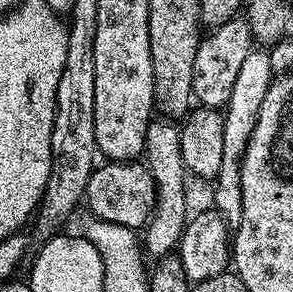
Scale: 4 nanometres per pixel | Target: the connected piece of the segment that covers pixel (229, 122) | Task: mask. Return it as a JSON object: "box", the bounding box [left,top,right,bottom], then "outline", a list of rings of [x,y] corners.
{"box":[213,48,275,228],"outline":[[[253,48],[241,63],[241,68],[237,71],[237,80],[233,83],[231,95],[225,104],[223,114],[225,144],[221,152],[221,172],[213,180],[215,186],[213,206],[229,228],[237,228],[241,224],[241,163],[245,156],[245,148],[249,144],[249,136],[253,136],[261,104],[265,101],[265,92],[269,92],[275,77],[275,69],[270,64],[270,53],[263,48]]]}

